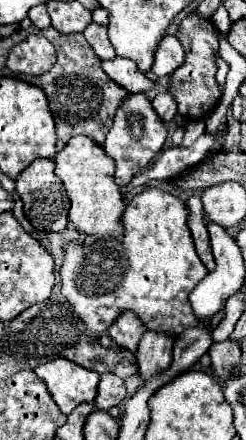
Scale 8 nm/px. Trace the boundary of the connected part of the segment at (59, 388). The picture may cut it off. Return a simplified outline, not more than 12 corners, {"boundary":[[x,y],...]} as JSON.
{"boundary":[[67,358],[41,364],[45,380],[65,416],[97,398],[99,374]]}

